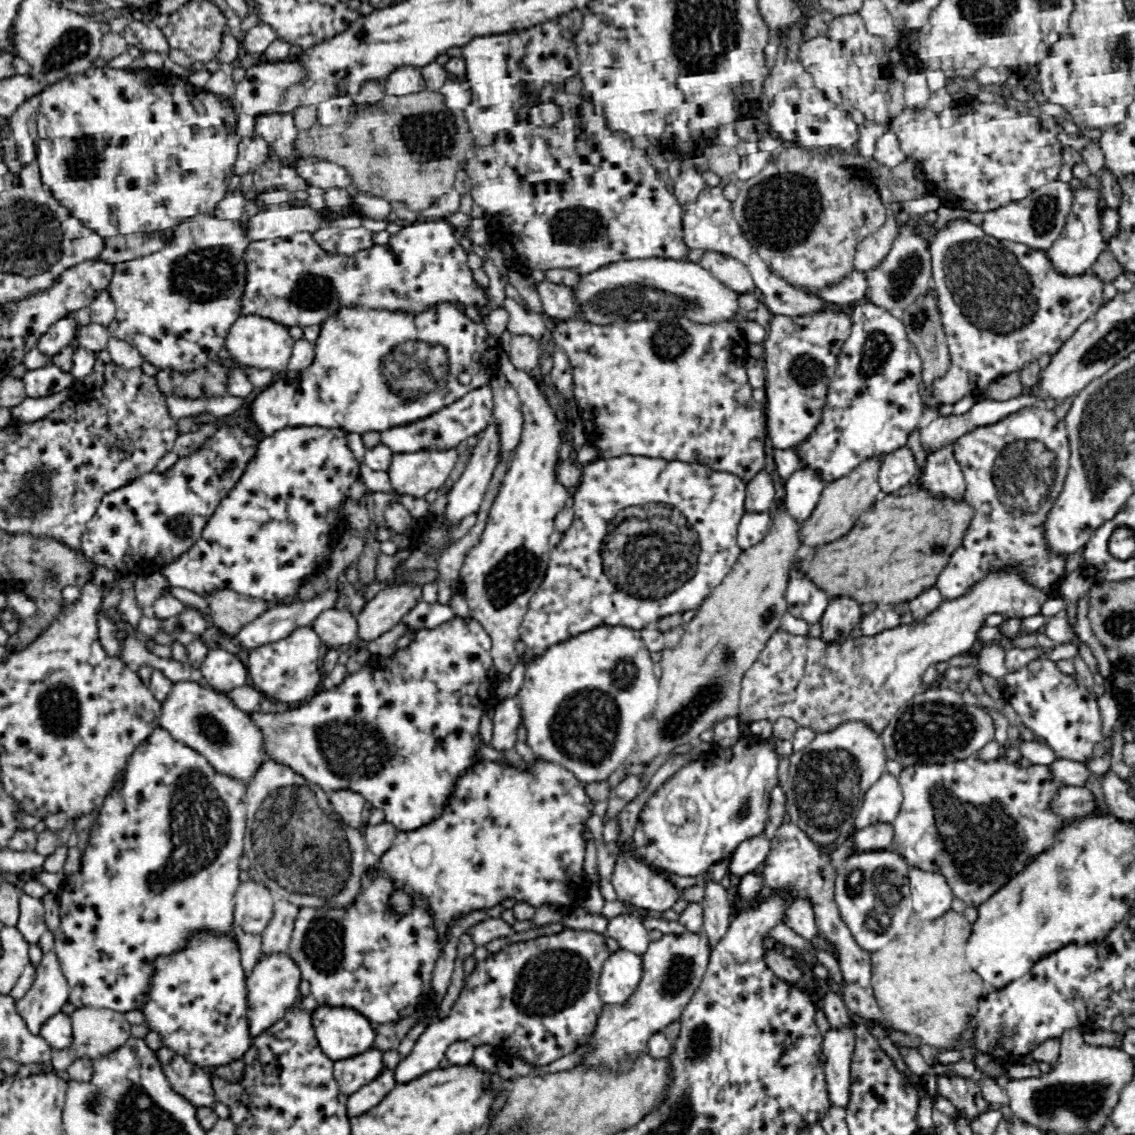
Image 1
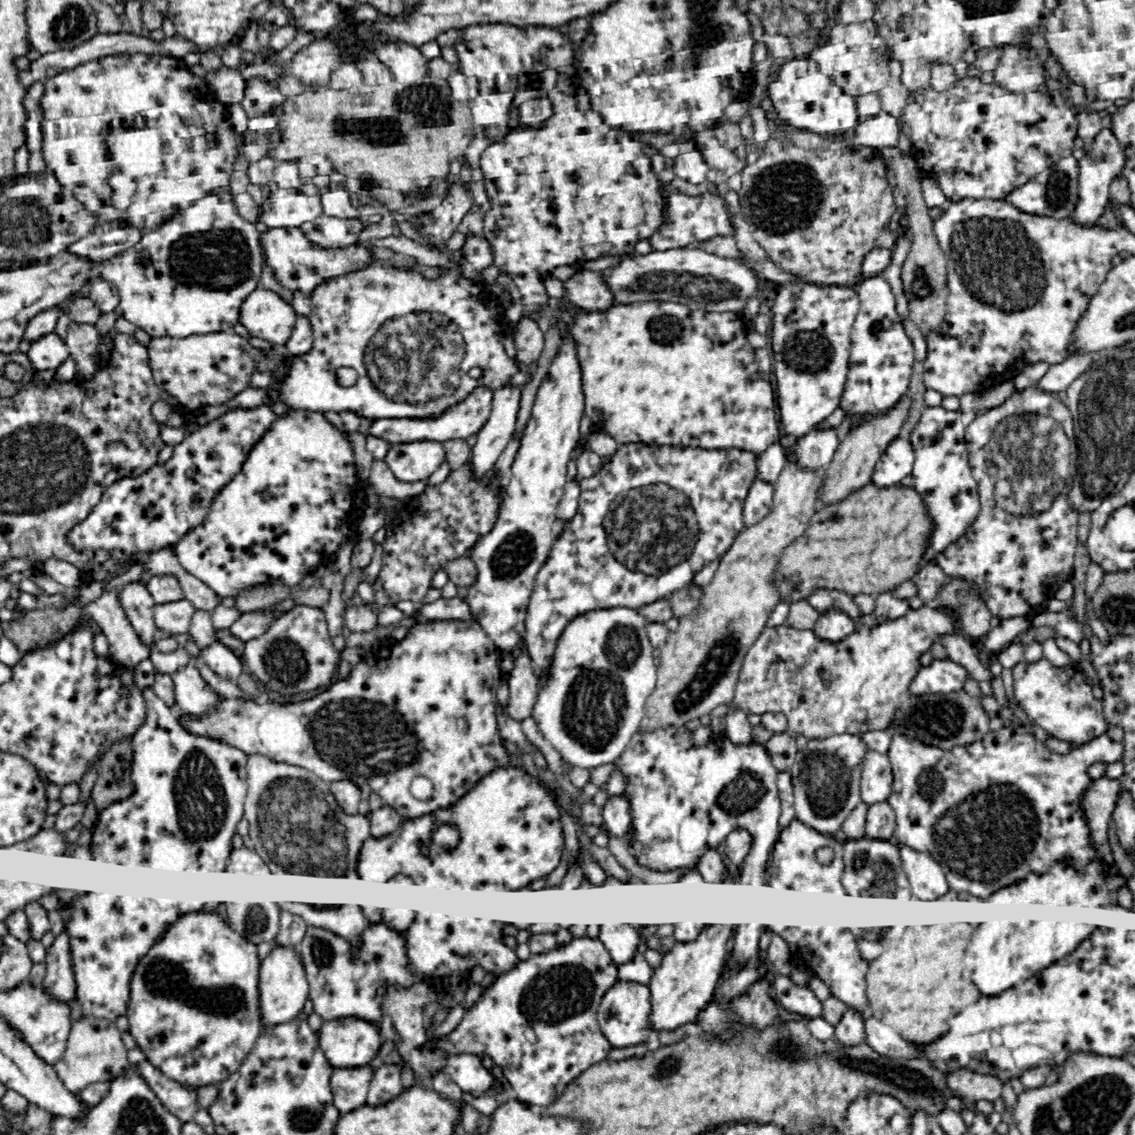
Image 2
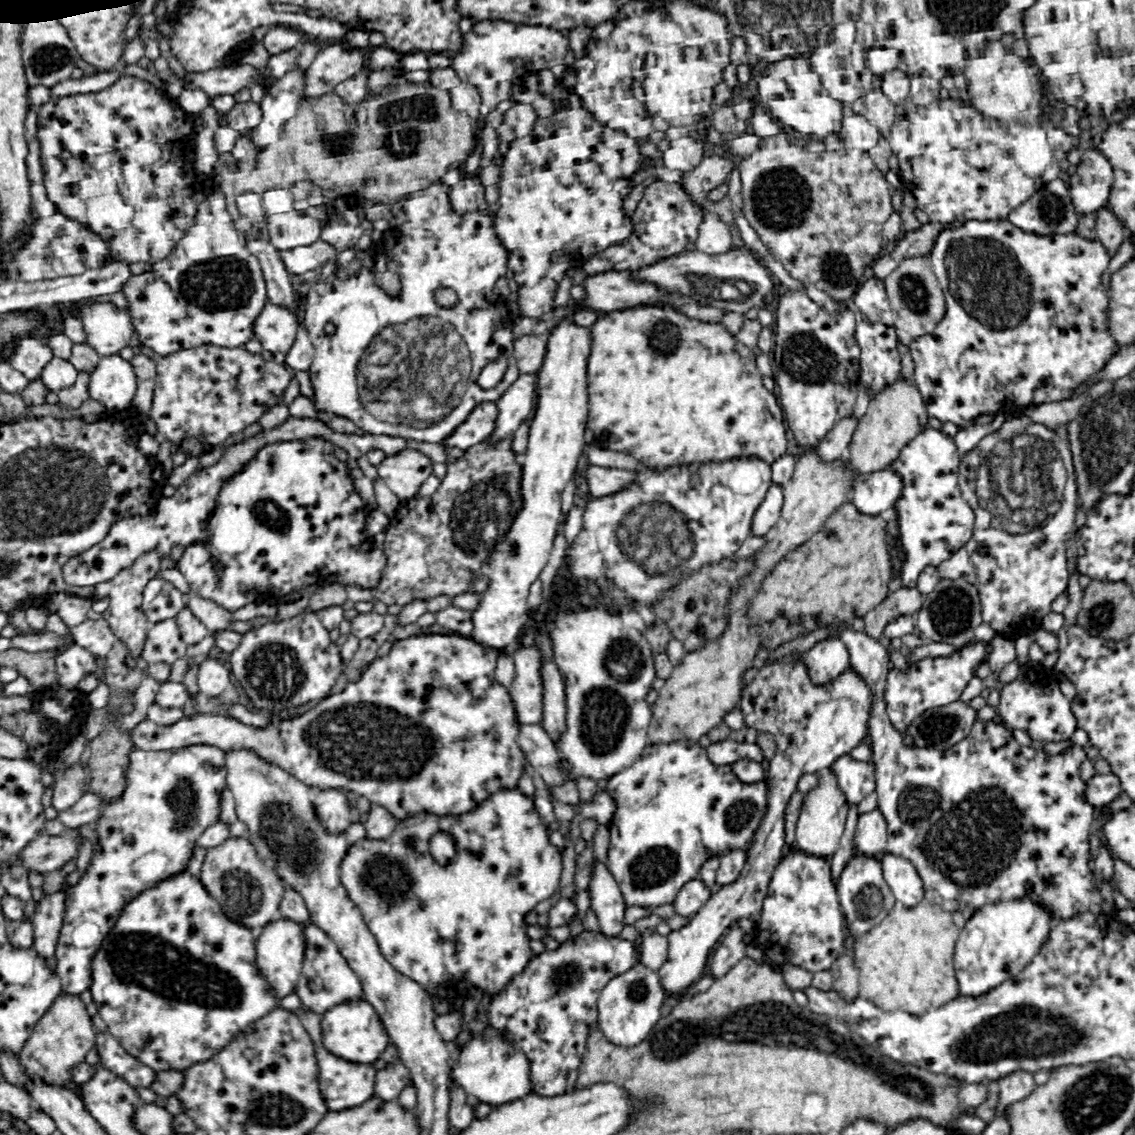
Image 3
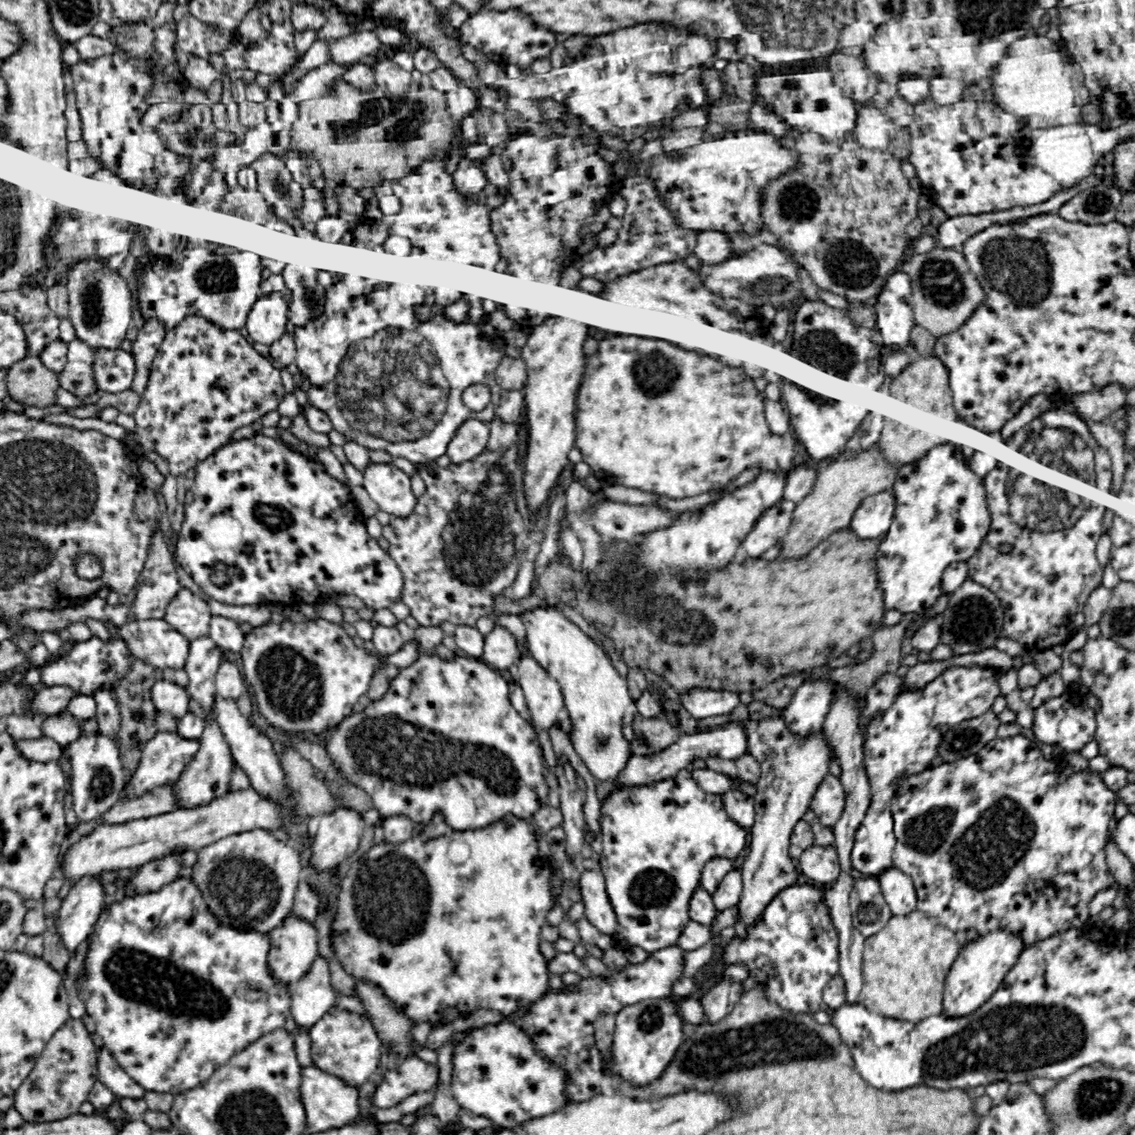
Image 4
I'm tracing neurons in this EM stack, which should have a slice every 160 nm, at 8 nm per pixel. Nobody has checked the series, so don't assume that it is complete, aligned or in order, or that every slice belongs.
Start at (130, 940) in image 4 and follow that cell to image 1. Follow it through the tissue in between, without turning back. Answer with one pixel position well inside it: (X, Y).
(197, 1003)

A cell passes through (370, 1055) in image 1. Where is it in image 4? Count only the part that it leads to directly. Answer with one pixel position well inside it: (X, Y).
(331, 1104)

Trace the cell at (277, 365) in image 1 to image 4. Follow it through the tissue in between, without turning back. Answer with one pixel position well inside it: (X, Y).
(267, 321)

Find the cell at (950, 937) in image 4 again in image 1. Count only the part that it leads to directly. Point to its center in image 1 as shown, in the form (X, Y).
(923, 986)

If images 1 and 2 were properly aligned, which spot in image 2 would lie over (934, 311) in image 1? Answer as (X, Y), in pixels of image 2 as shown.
(935, 290)

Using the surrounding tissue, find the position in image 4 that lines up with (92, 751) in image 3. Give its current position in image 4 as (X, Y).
(109, 754)

